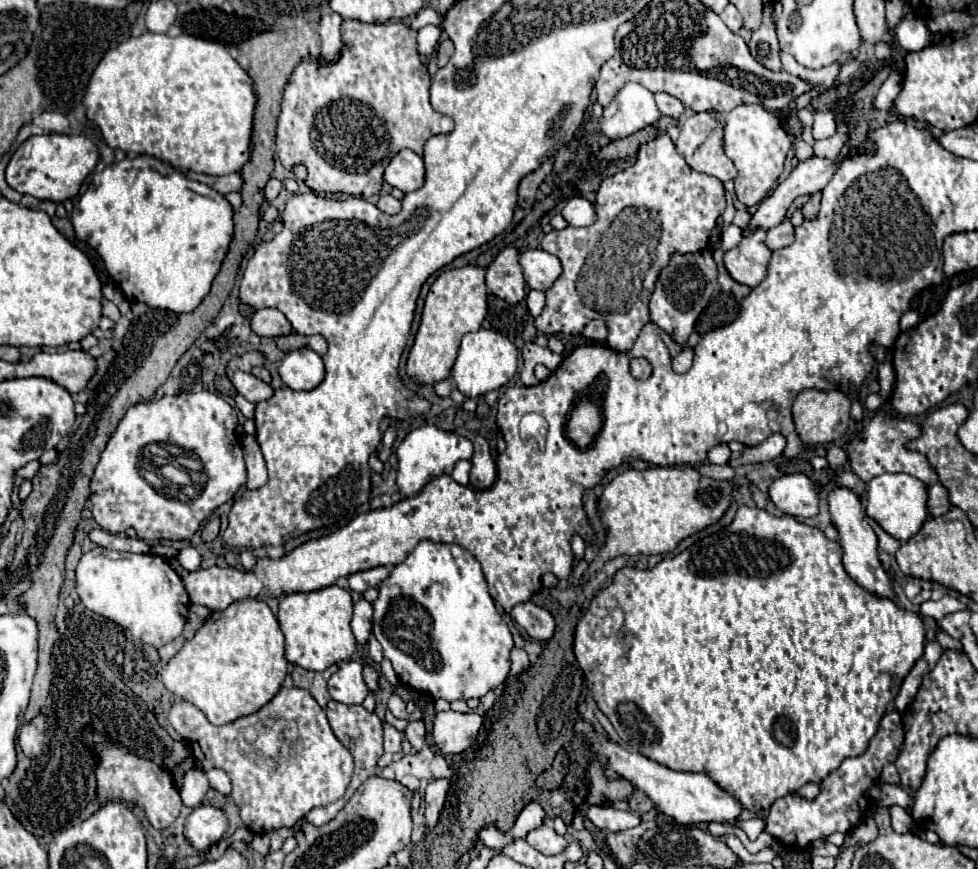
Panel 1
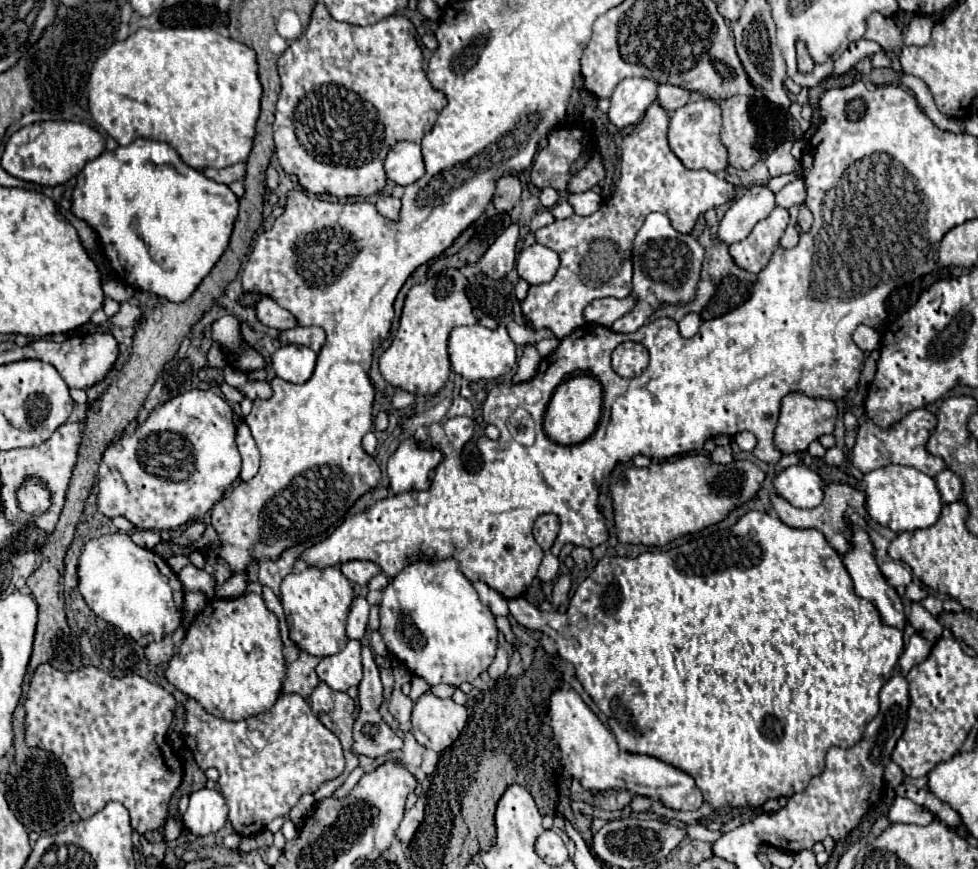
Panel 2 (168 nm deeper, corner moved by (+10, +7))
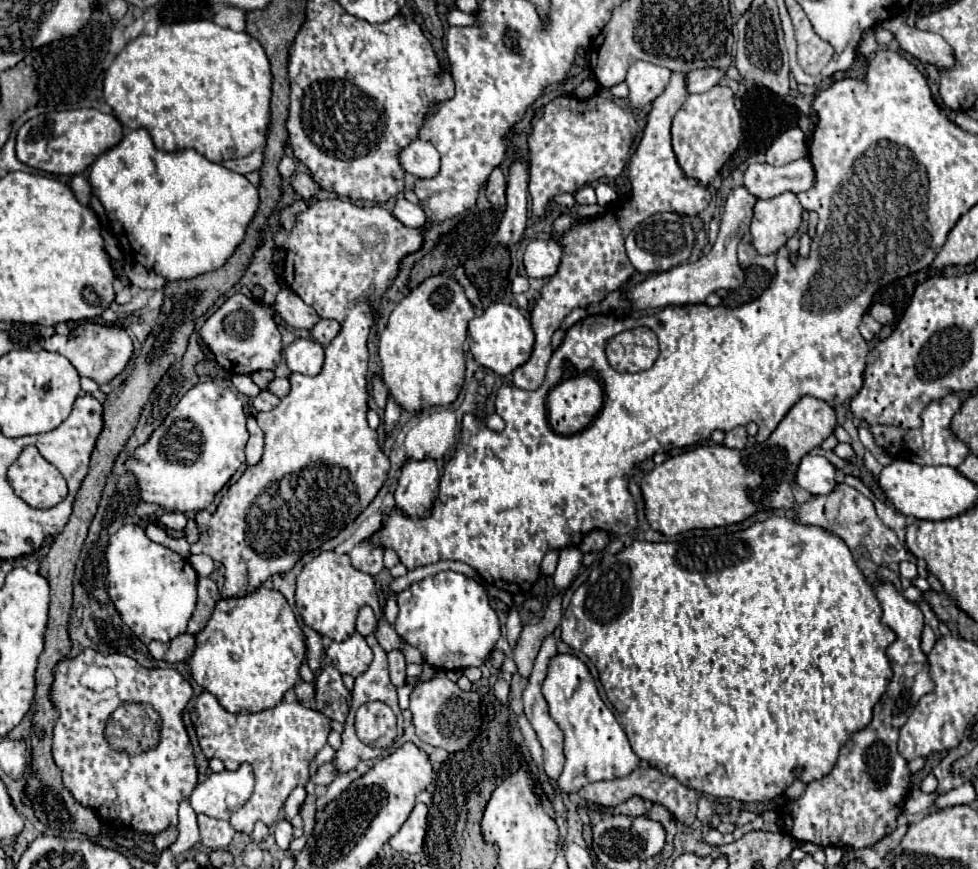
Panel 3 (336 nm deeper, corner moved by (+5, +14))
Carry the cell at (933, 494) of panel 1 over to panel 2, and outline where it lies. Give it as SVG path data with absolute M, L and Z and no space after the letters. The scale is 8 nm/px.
M942 470L940 474L934 476L934 480L936 480L936 488L938 488L938 492L940 492L942 504L950 504L950 502L960 500L962 482L960 482L960 478L958 478L954 472Z

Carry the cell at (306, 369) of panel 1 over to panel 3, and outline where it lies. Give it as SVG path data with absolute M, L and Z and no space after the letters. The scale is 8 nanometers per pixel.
M295 339L285 349L287 367L303 375L317 375L323 367L323 357L325 357L323 347L311 339Z

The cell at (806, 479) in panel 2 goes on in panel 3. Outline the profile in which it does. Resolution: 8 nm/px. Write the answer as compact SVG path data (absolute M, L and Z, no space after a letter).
M805 455L797 471L797 485L813 495L827 495L835 487L835 467L823 455Z

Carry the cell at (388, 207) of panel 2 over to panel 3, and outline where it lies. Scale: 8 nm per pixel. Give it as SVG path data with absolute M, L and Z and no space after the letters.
M399 197L397 203L395 203L395 209L393 209L393 215L407 227L423 227L427 217L425 217L425 211L413 203L409 203L407 199Z

